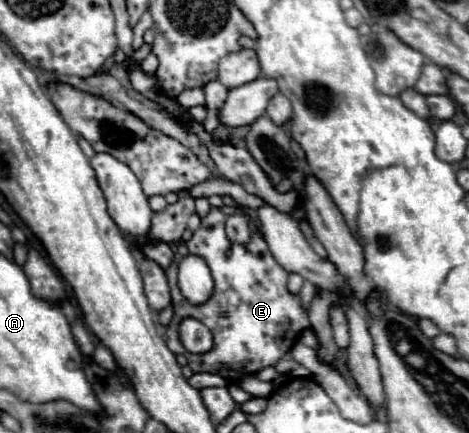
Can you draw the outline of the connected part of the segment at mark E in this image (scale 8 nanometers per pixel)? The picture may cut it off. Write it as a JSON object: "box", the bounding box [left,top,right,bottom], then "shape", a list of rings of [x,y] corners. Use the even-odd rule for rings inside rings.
{"box":[165,205,311,383],"shape":[[[221,205],[211,207],[211,211],[203,217],[201,227],[193,233],[193,239],[187,243],[179,243],[175,251],[173,265],[169,269],[169,285],[173,295],[175,315],[165,331],[165,343],[175,355],[185,355],[193,373],[217,373],[227,383],[239,383],[245,375],[253,375],[269,365],[275,365],[299,339],[305,329],[311,329],[309,315],[301,305],[301,297],[287,289],[289,273],[273,259],[263,241],[257,225],[251,223],[253,237],[247,245],[231,243],[225,235],[225,219],[237,213],[237,207]],[[187,253],[195,253],[205,257],[213,275],[215,275],[215,293],[213,297],[201,305],[201,309],[191,309],[191,305],[183,299],[177,289],[175,265]],[[187,317],[193,317],[209,327],[213,333],[213,349],[207,353],[189,353],[179,337],[179,323]]]}

